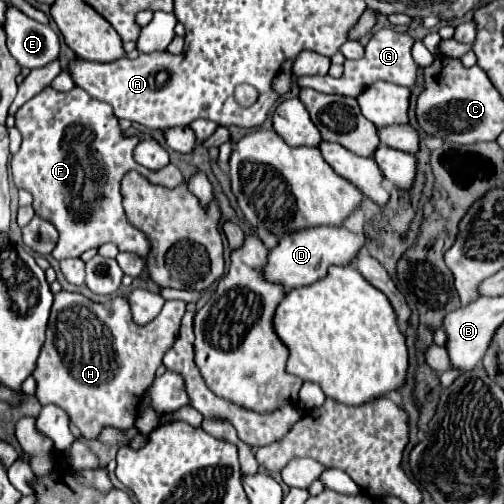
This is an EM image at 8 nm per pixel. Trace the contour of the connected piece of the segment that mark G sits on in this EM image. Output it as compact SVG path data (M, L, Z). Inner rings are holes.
M378 30L372 34L368 46L366 46L366 54L360 60L346 60L344 64L344 76L342 78L332 78L332 76L300 76L298 78L298 86L300 88L312 88L316 92L324 92L324 94L342 94L342 96L356 96L360 94L360 90L364 86L368 86L368 82L376 82L376 80L388 80L400 86L412 86L416 82L416 72L418 66L412 60L412 48L414 40L408 34L400 34L394 30Z

